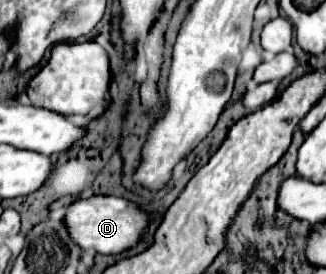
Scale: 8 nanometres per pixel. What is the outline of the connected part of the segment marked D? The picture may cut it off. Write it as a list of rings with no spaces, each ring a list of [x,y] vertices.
[[[116,196],[78,198],[70,206],[66,206],[64,216],[64,226],[76,246],[80,246],[82,250],[94,250],[98,254],[112,254],[112,256],[136,246],[146,224],[148,224],[146,212],[142,212],[136,204]]]

